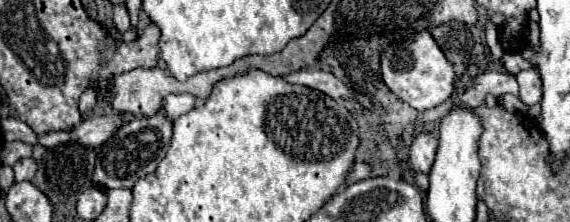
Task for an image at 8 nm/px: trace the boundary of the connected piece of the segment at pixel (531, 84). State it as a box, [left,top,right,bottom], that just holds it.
[516,69,542,107]

